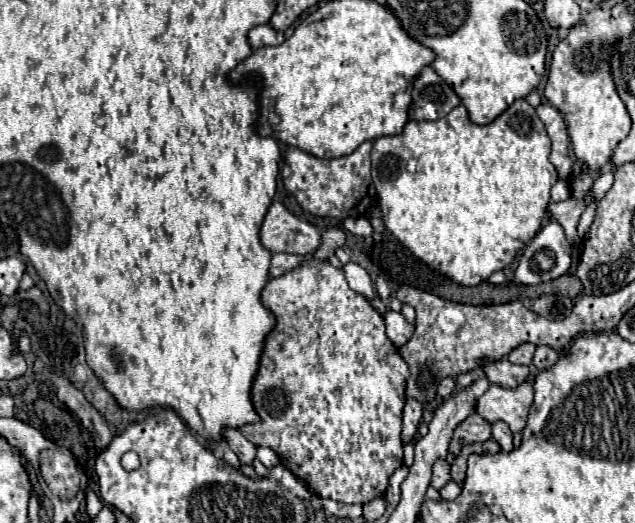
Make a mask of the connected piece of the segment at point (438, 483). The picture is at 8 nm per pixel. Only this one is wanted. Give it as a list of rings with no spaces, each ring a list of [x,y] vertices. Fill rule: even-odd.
[[[438,459],[434,463],[434,471],[432,471],[432,487],[434,489],[442,489],[446,483],[450,481],[450,465],[446,463],[446,459]]]

